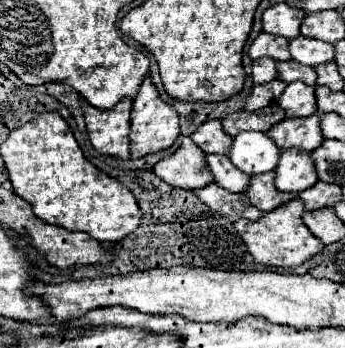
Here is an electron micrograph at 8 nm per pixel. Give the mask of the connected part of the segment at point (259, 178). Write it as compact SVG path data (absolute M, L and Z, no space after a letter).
M265 173L265 175L255 175L253 177L253 187L249 187L247 197L255 207L261 207L261 211L273 211L283 203L289 203L297 195L283 193L275 187L275 173Z

